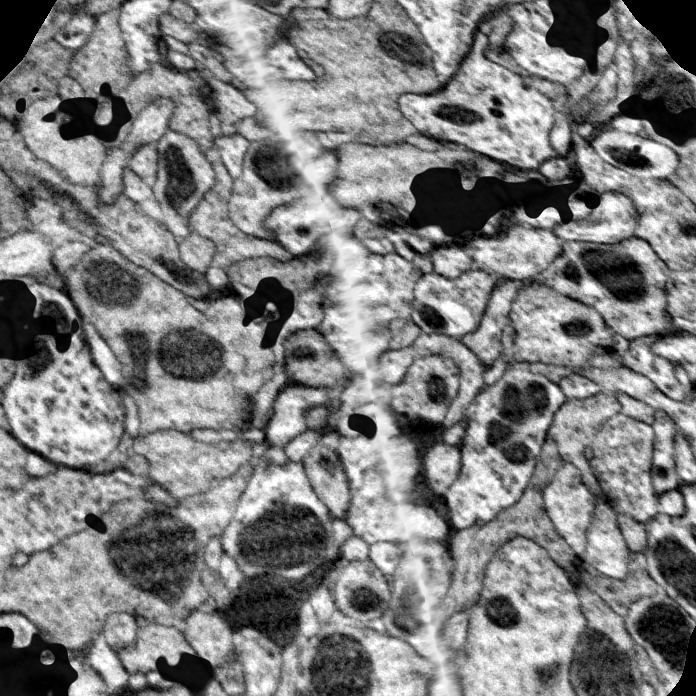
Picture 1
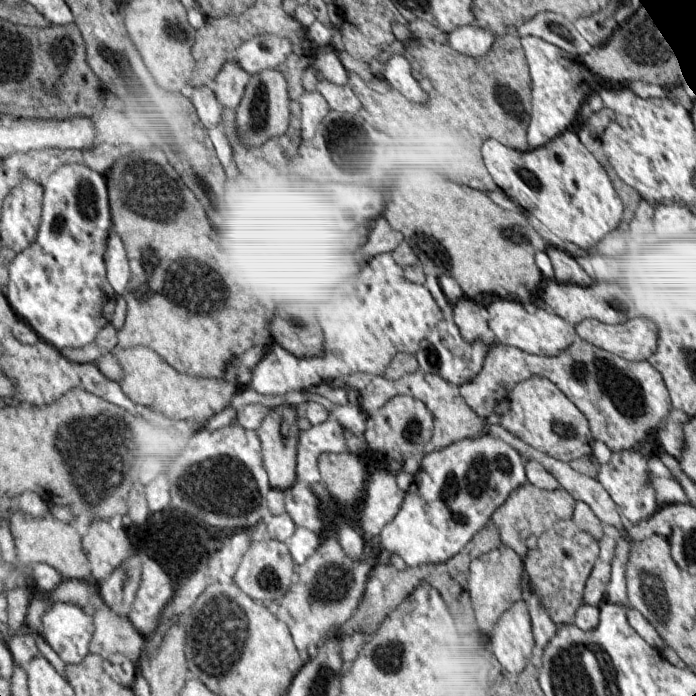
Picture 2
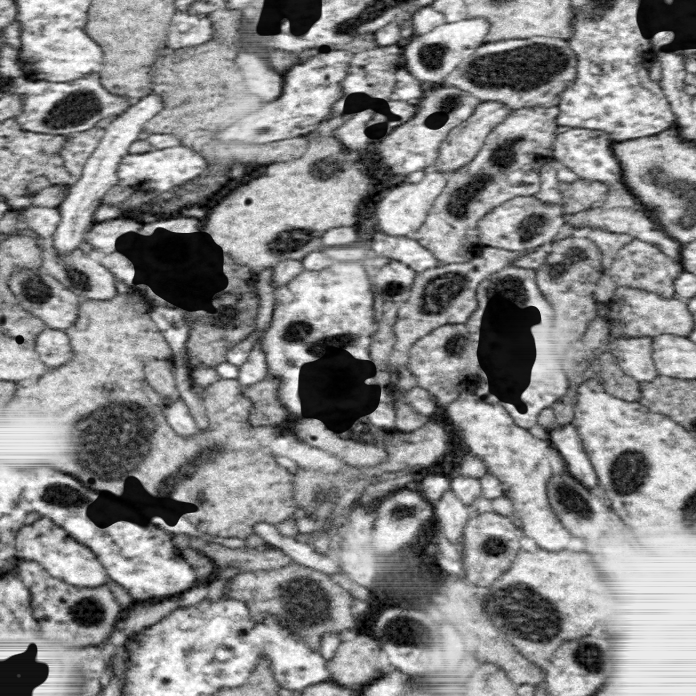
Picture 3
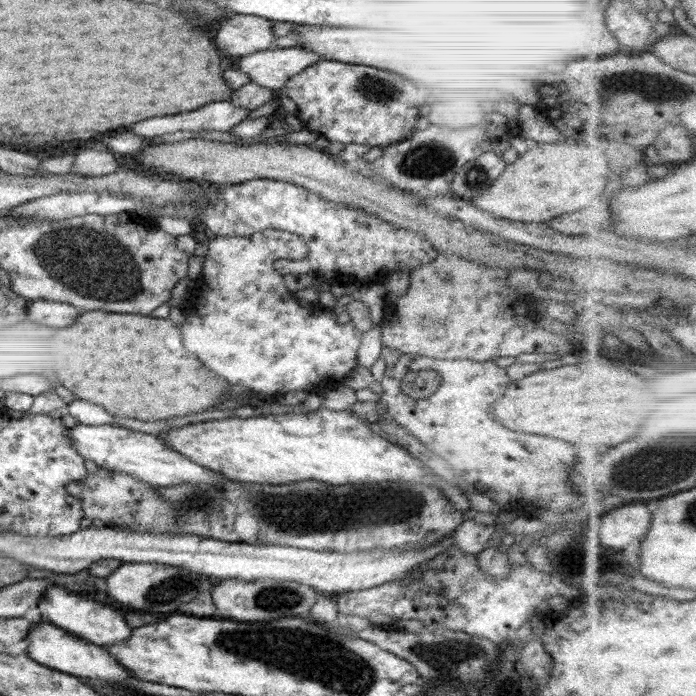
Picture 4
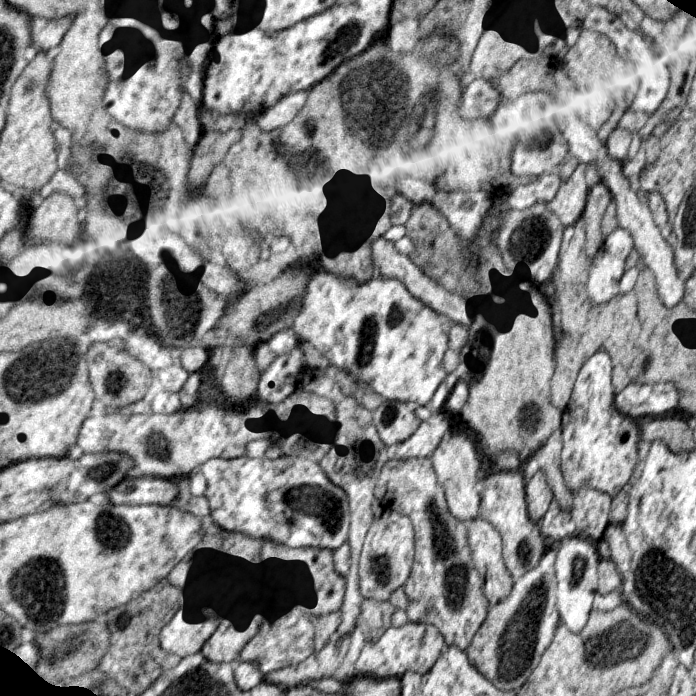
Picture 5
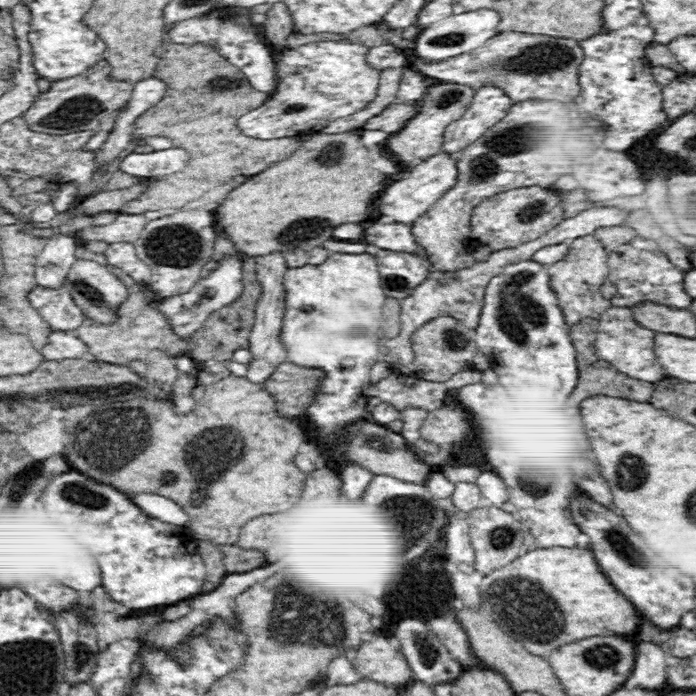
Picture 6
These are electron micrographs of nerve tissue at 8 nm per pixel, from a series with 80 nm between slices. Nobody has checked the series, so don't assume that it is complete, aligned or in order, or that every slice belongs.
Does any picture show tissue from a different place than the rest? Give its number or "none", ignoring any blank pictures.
4

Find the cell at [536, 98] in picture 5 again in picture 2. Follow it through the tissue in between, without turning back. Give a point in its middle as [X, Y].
[231, 81]

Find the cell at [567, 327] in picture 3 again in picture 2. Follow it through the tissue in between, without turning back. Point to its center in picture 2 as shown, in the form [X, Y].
[529, 511]

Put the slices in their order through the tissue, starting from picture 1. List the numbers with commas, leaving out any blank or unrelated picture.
1, 2, 6, 5, 3

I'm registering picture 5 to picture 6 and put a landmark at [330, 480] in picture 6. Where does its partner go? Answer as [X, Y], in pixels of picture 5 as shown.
[250, 265]

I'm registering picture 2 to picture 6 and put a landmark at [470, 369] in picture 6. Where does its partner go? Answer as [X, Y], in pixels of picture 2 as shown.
[393, 463]

